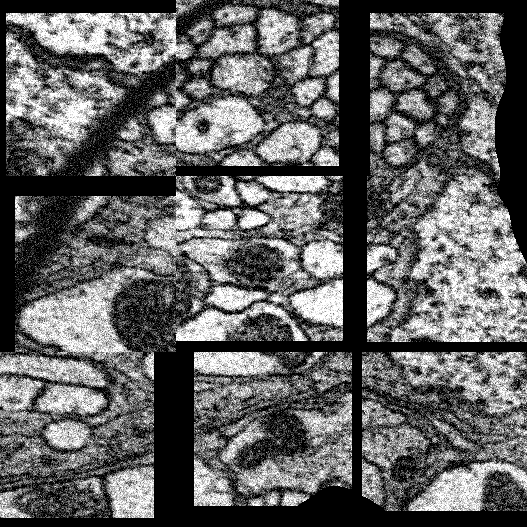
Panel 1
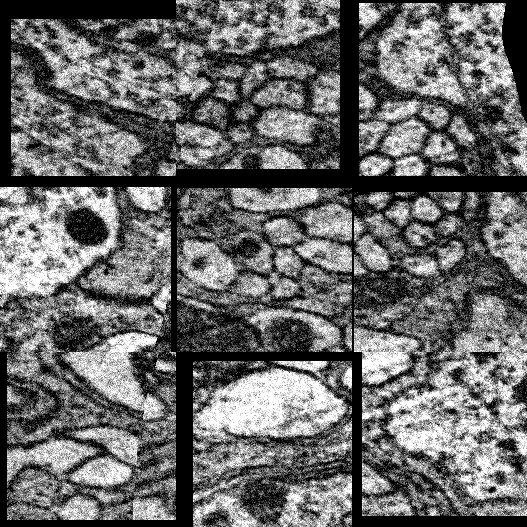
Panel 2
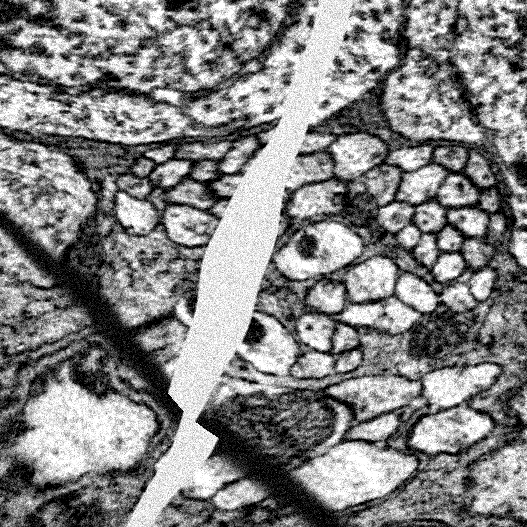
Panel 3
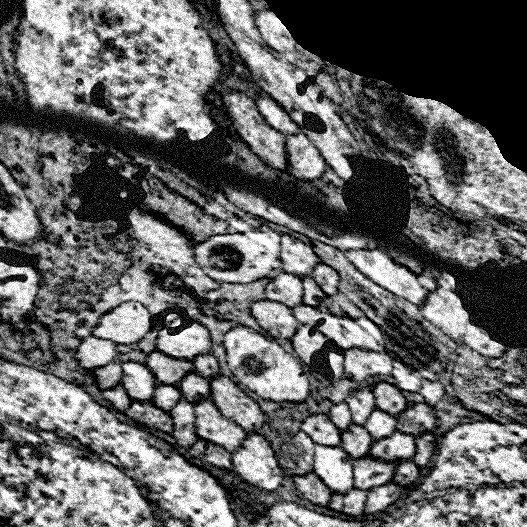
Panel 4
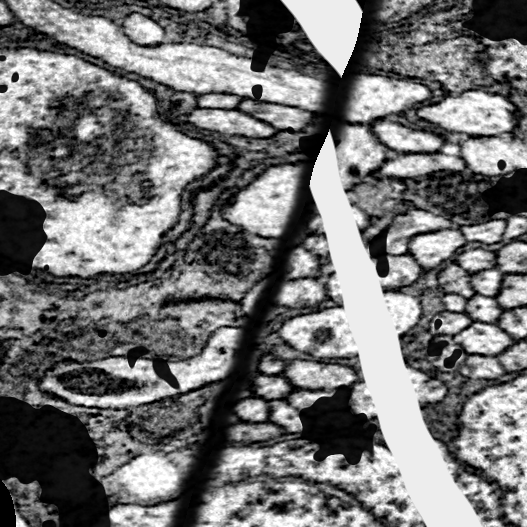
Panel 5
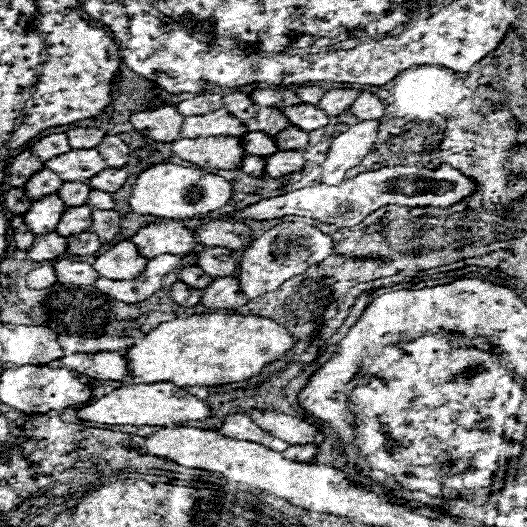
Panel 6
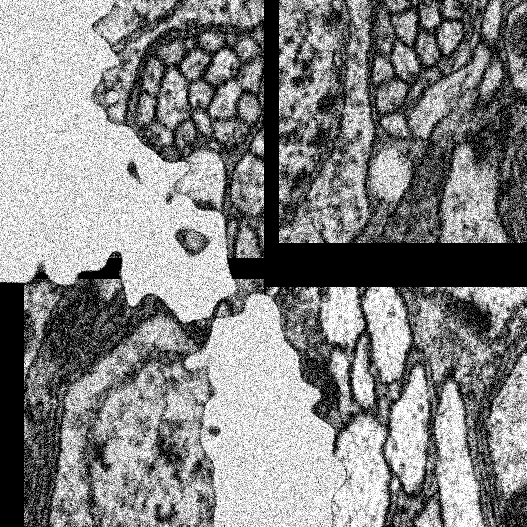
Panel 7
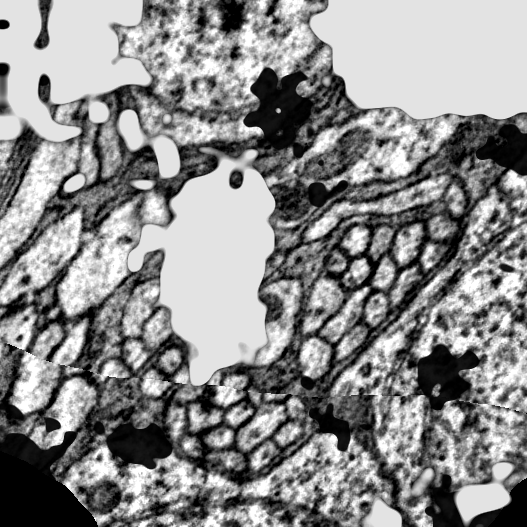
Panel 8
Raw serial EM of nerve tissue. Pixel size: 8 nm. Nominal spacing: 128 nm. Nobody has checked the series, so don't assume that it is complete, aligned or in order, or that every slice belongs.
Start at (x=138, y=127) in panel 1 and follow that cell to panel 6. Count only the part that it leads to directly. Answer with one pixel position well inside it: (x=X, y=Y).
(x=348, y=148)

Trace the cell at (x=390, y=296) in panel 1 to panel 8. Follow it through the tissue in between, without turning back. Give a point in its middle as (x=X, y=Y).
(x=38, y=372)

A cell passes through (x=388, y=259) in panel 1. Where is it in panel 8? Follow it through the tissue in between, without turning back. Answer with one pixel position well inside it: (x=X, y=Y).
(x=76, y=398)

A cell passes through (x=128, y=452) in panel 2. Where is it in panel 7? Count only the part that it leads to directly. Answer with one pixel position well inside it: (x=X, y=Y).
(x=430, y=522)

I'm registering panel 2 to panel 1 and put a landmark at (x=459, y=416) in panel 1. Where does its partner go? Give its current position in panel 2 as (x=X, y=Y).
(x=436, y=492)

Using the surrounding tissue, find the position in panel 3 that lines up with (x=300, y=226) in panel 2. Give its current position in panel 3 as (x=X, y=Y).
(x=352, y=289)

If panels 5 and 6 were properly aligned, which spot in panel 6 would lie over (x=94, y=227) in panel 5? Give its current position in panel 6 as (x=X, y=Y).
(x=448, y=338)

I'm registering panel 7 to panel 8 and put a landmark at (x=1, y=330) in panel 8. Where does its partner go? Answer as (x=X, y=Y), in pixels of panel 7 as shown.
(x=401, y=332)

